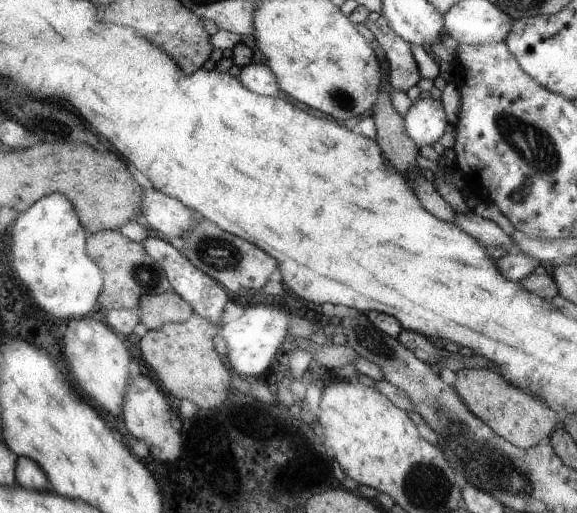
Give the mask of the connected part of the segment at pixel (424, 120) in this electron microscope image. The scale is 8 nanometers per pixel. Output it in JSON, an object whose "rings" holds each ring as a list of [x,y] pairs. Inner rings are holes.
{"rings":[[[424,94],[420,99],[413,101],[404,116],[404,124],[408,136],[419,147],[437,147],[448,121],[441,100]]]}

